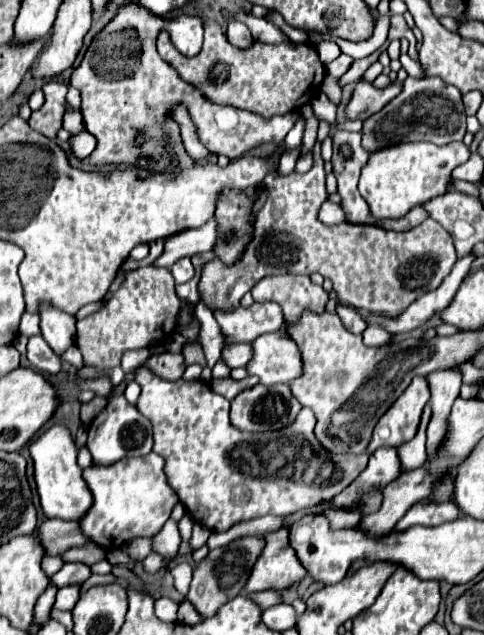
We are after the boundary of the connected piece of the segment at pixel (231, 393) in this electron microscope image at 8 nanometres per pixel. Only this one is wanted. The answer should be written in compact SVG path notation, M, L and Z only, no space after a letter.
M248 376L248 378L244 378L244 380L222 378L222 380L212 380L212 382L210 382L210 388L212 388L216 394L224 396L226 400L234 400L234 396L236 396L238 392L242 392L242 390L246 390L246 388L252 388L252 386L256 386L256 384L258 384L258 382L256 382L256 378L252 378L252 376Z

